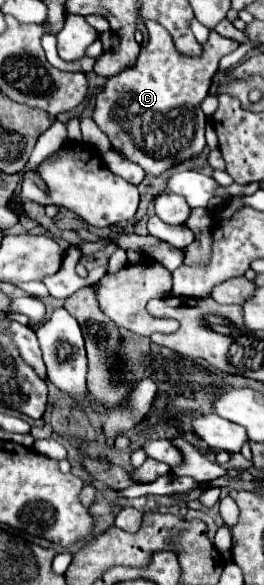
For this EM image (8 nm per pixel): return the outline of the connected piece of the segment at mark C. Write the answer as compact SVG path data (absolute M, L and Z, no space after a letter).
M146 21L144 25L148 41L140 43L136 63L106 79L104 89L96 95L92 119L124 159L138 163L148 175L160 175L204 149L206 115L202 113L200 103L208 95L220 59L238 49L240 43L210 31L210 37L202 45L202 53L190 57L178 53L170 33L162 25L156 21Z

